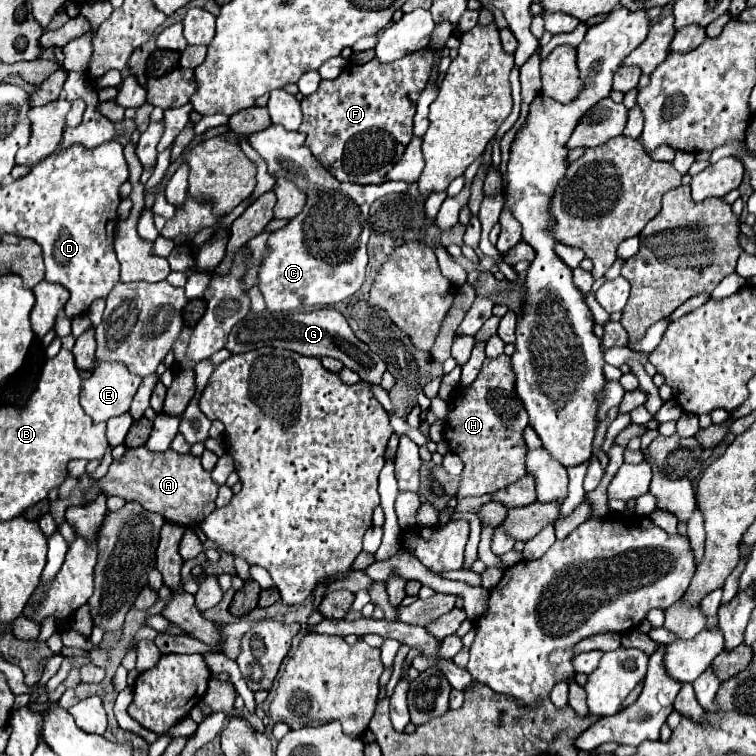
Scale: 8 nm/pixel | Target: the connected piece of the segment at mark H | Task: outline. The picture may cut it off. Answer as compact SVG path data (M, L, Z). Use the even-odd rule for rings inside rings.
M502 354L496 360L484 360L484 368L480 376L472 382L468 390L456 390L450 404L448 404L448 416L444 424L444 438L452 452L456 452L464 462L462 472L462 484L460 484L460 498L466 496L482 496L492 494L522 476L526 476L524 470L524 458L526 458L526 444L522 440L522 430L528 426L528 414L524 414L524 406L520 406L520 398L512 394L512 370L508 366L508 356Z

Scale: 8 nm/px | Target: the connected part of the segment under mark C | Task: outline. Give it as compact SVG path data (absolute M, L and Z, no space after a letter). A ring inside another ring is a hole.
M270 124L266 130L248 136L250 146L268 164L268 172L274 178L290 178L308 196L304 210L268 240L270 252L260 270L260 292L270 312L330 306L352 296L362 286L368 264L366 244L370 236L370 204L384 198L384 194L406 192L410 186L408 182L386 182L378 186L338 182L316 162L304 140L302 132L290 132L280 124Z

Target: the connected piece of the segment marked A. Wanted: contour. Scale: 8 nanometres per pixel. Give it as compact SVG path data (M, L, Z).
M130 448L120 460L112 460L108 474L94 482L88 490L84 490L82 500L90 504L98 498L98 494L120 496L126 502L140 502L146 510L162 514L168 522L192 528L200 524L216 506L218 486L212 482L210 472L206 472L200 464L200 458L190 454L178 454L174 450L166 450L164 454L152 454L150 450Z

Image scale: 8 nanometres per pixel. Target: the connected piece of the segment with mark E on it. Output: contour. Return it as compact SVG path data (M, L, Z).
M98 362L92 376L82 382L80 404L94 424L128 412L142 378L130 374L120 362Z

